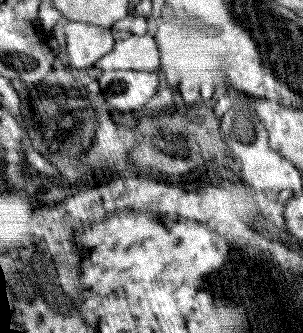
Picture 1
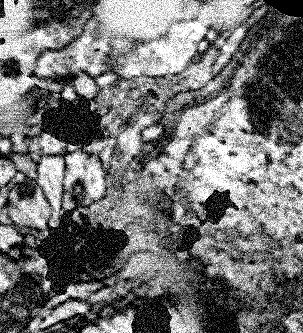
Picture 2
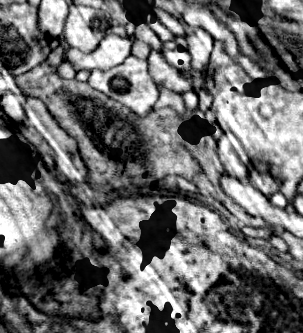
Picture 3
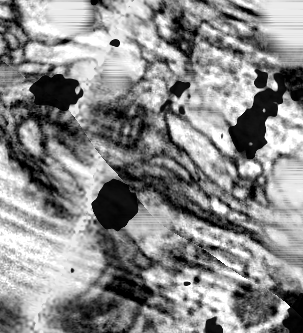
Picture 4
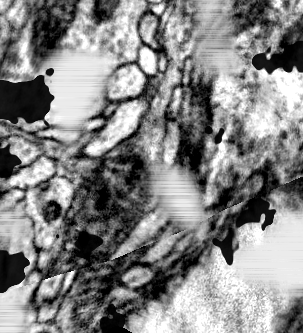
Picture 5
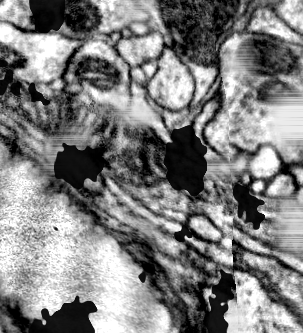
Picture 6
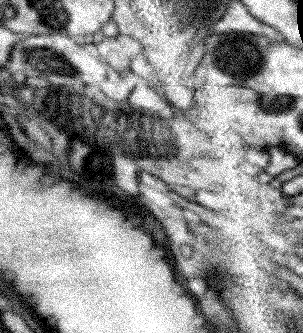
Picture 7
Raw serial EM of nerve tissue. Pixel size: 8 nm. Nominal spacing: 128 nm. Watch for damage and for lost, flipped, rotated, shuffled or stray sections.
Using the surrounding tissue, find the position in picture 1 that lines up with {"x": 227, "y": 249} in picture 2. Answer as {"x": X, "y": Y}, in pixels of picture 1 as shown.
{"x": 90, "y": 245}

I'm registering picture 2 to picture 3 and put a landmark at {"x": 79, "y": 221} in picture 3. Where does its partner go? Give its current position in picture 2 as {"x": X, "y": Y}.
{"x": 204, "y": 258}

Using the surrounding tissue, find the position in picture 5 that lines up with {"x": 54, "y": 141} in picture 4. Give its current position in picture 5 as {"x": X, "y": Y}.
{"x": 131, "y": 267}

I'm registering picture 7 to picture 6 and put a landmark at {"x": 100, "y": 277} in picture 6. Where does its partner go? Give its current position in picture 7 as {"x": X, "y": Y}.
{"x": 107, "y": 269}

